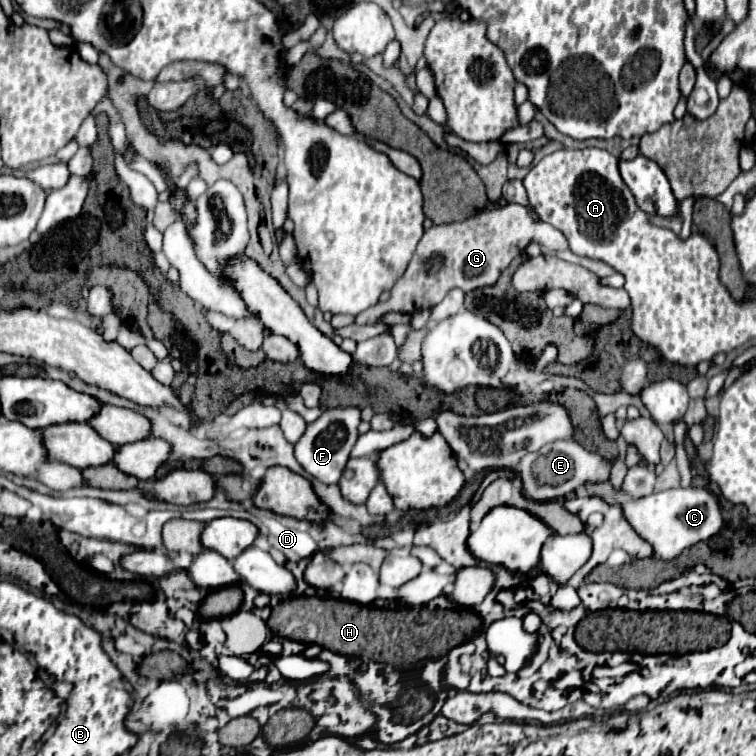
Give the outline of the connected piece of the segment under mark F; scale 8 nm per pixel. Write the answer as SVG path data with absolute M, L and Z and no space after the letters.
M324 408L322 416L308 424L306 434L296 442L296 460L316 480L324 484L336 484L348 462L348 454L358 440L360 410L358 408Z

